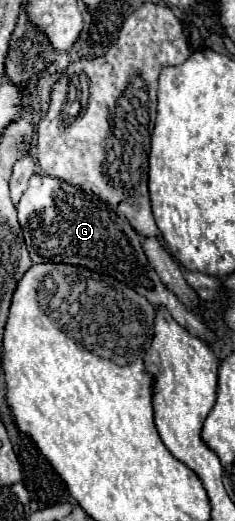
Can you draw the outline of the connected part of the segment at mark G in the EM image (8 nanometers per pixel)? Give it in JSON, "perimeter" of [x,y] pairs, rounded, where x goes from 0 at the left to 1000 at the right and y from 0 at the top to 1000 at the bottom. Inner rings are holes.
{"perimeter":[[[140,336],[123,344],[123,363],[98,370],[89,390],[72,393],[72,405],[140,505],[285,505],[464,528],[574,555],[643,585],[702,585],[736,612],[796,628],[804,639],[855,647],[864,655],[906,655],[906,639],[881,635],[864,612],[838,601],[796,597],[779,582],[728,559],[711,559],[651,512],[634,512],[600,478],[609,451],[591,451],[557,428],[532,417],[506,417],[447,386],[413,386],[404,374],[379,374],[251,344]]]}

